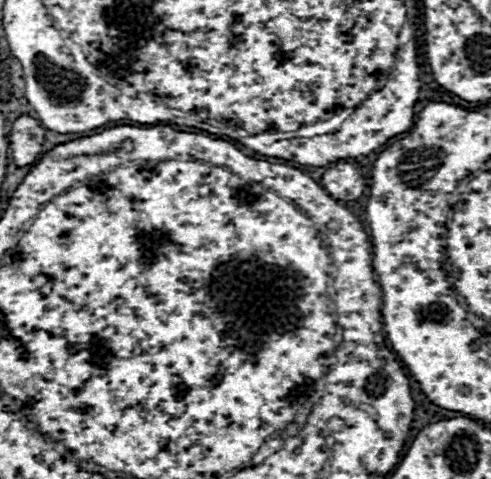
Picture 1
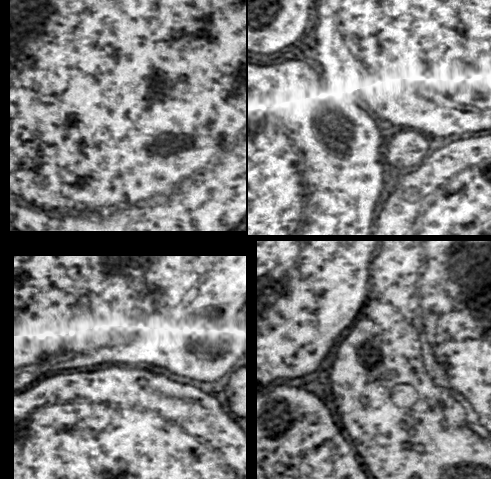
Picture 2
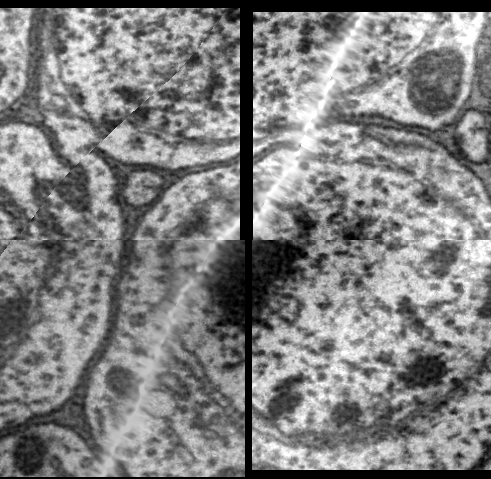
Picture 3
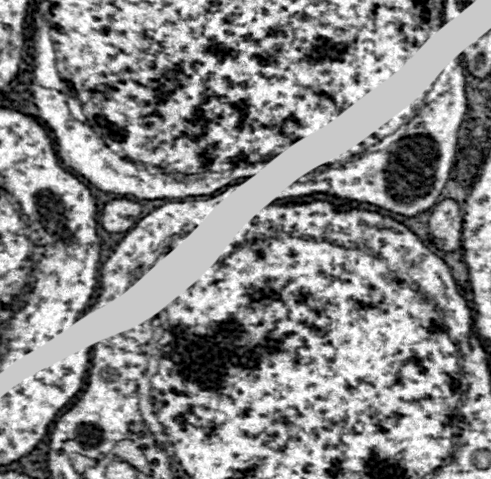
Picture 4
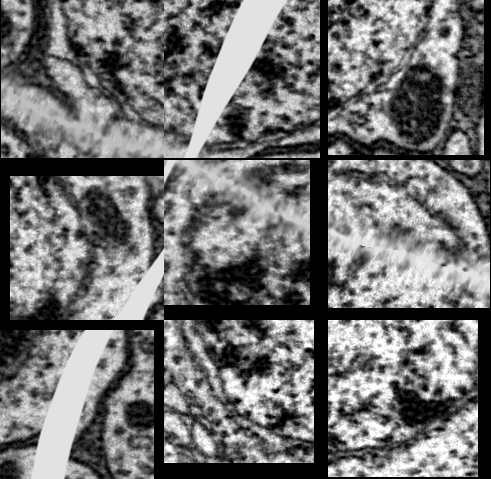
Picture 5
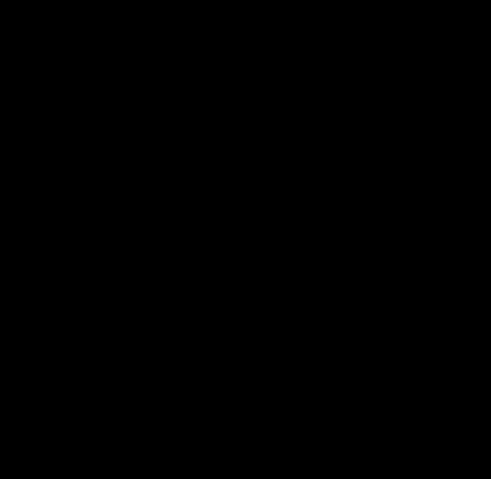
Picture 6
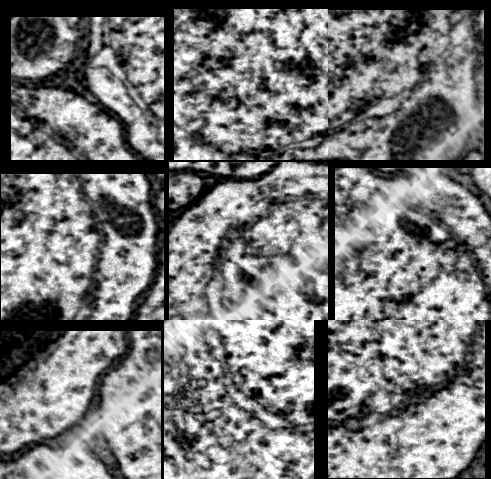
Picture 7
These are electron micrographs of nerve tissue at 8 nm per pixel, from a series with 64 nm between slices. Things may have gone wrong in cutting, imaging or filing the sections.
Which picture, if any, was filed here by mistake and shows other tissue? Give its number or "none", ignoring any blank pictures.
none

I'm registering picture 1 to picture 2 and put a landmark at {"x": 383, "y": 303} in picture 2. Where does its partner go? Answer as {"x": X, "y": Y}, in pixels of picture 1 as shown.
{"x": 364, "y": 333}

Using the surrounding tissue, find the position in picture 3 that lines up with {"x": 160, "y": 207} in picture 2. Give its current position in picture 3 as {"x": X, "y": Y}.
{"x": 422, "y": 434}

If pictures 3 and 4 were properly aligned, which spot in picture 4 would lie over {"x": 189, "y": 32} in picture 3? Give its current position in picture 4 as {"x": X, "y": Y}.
{"x": 195, "y": 45}

